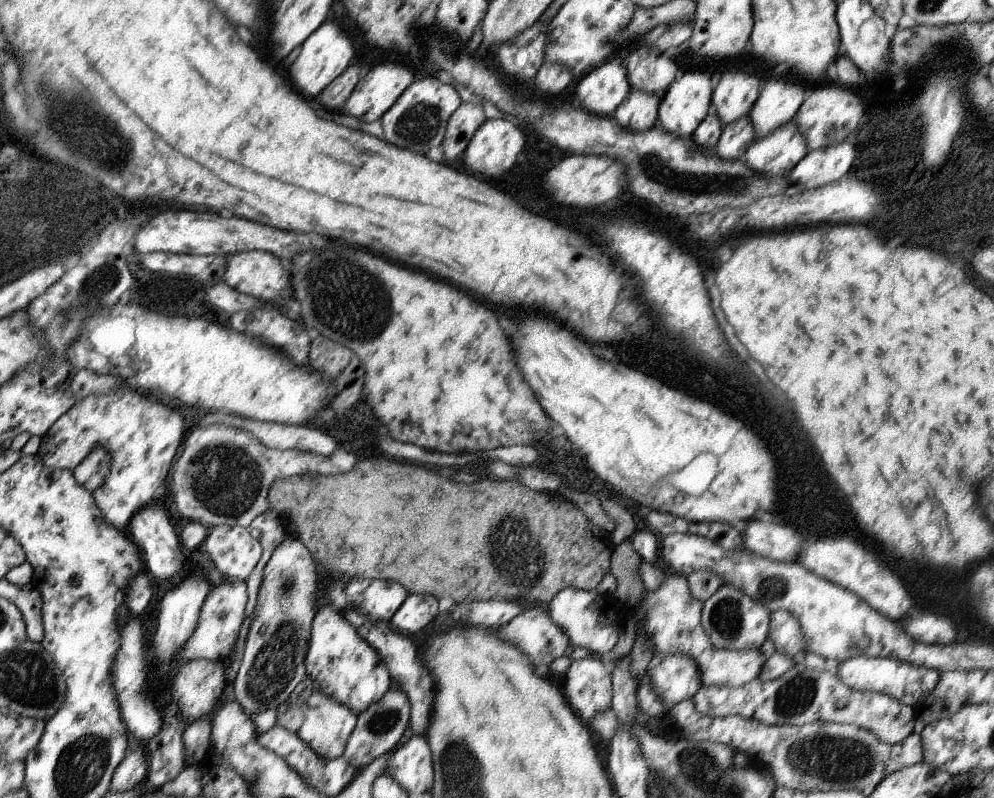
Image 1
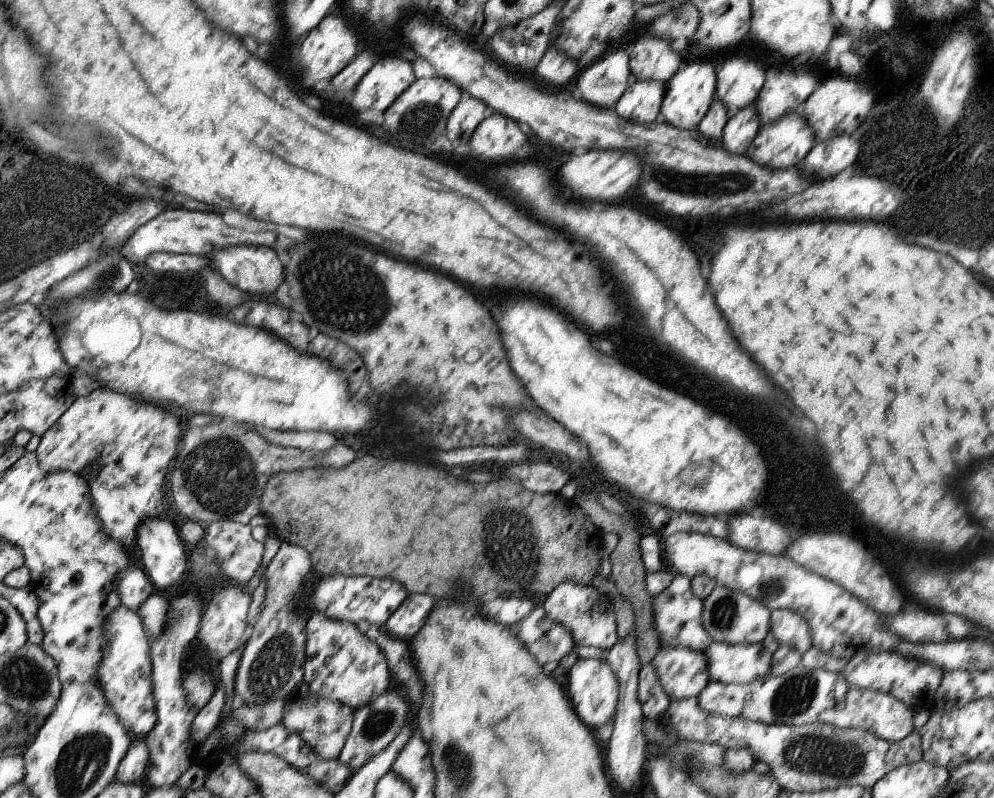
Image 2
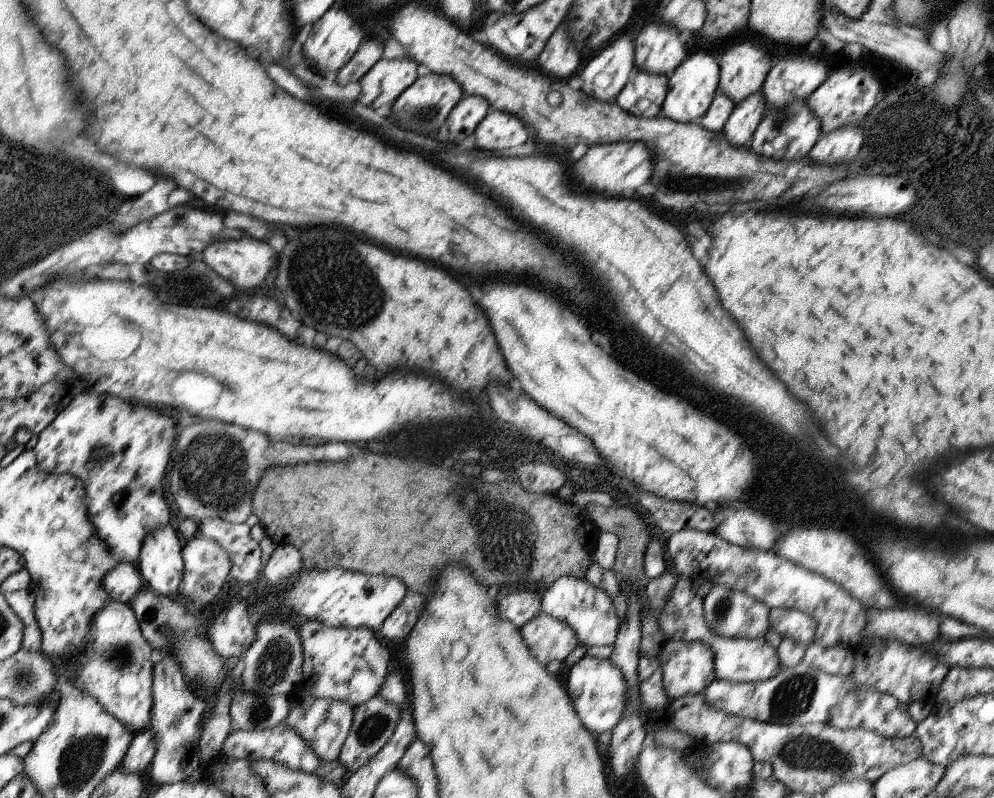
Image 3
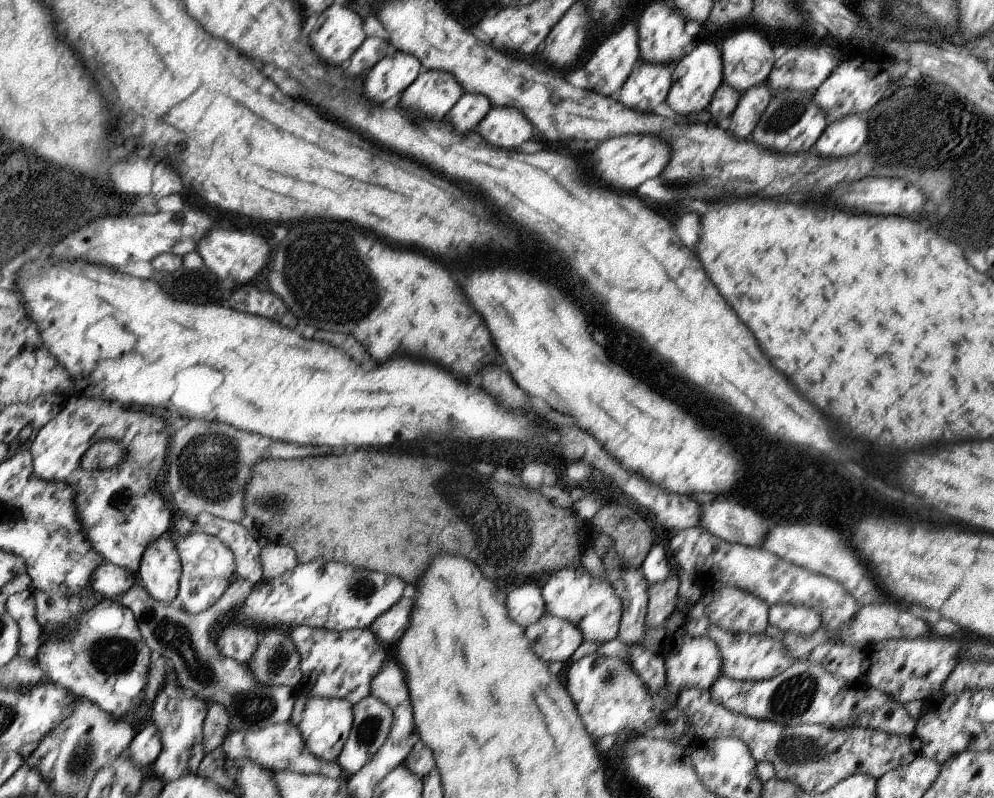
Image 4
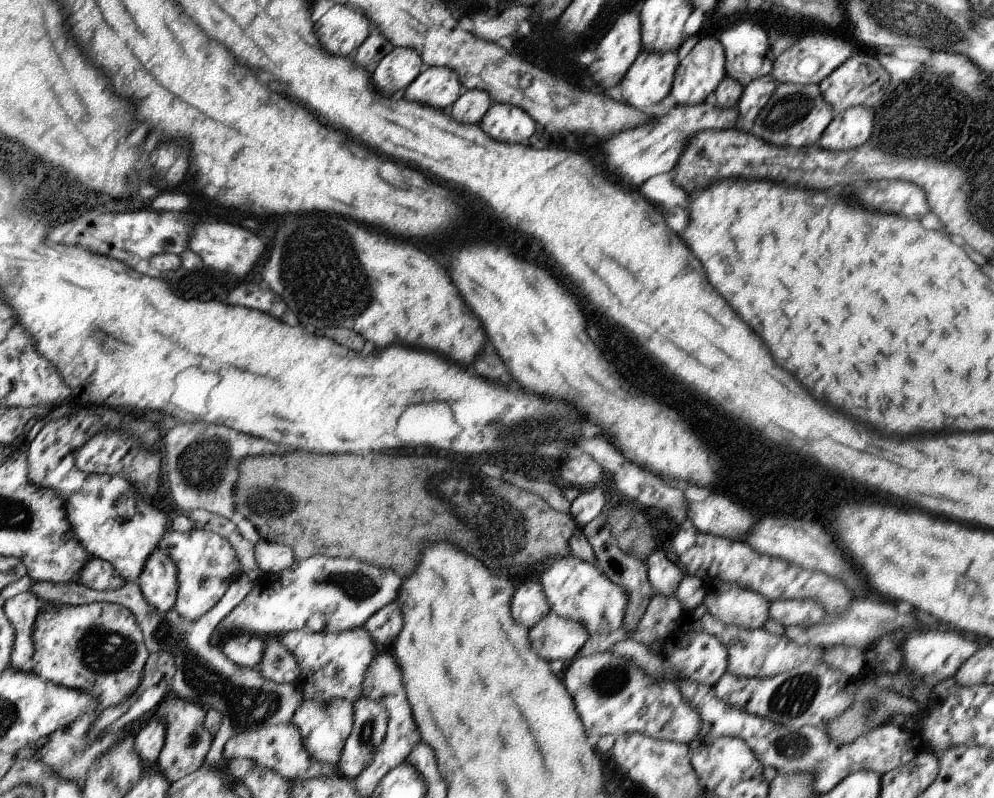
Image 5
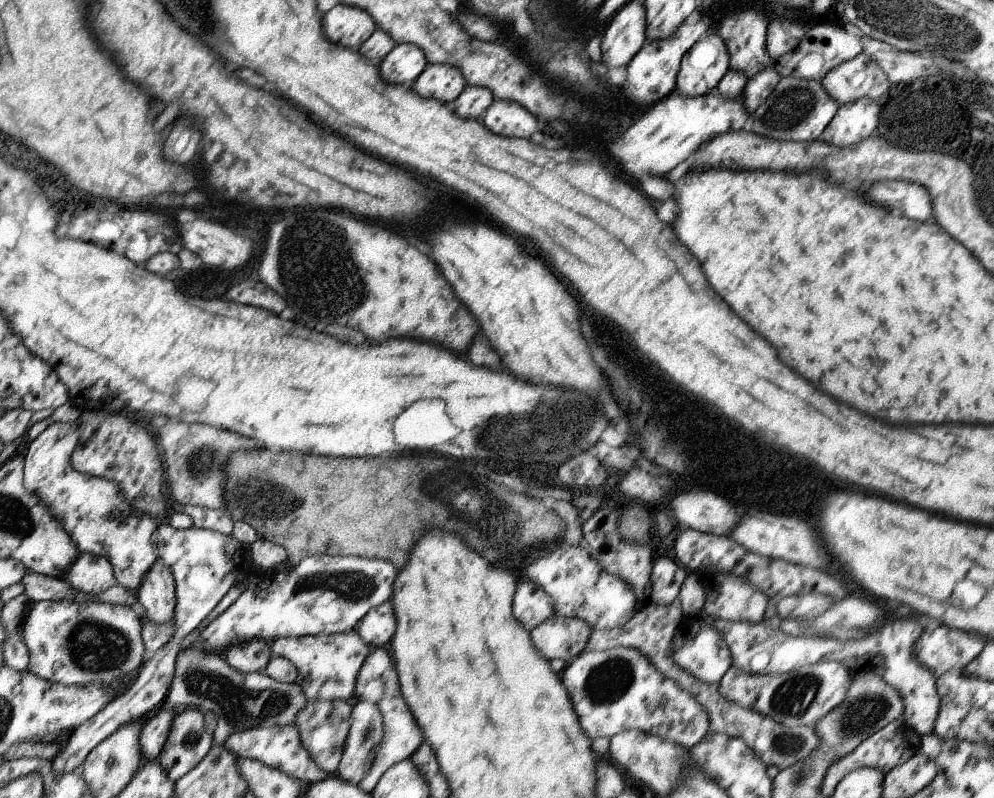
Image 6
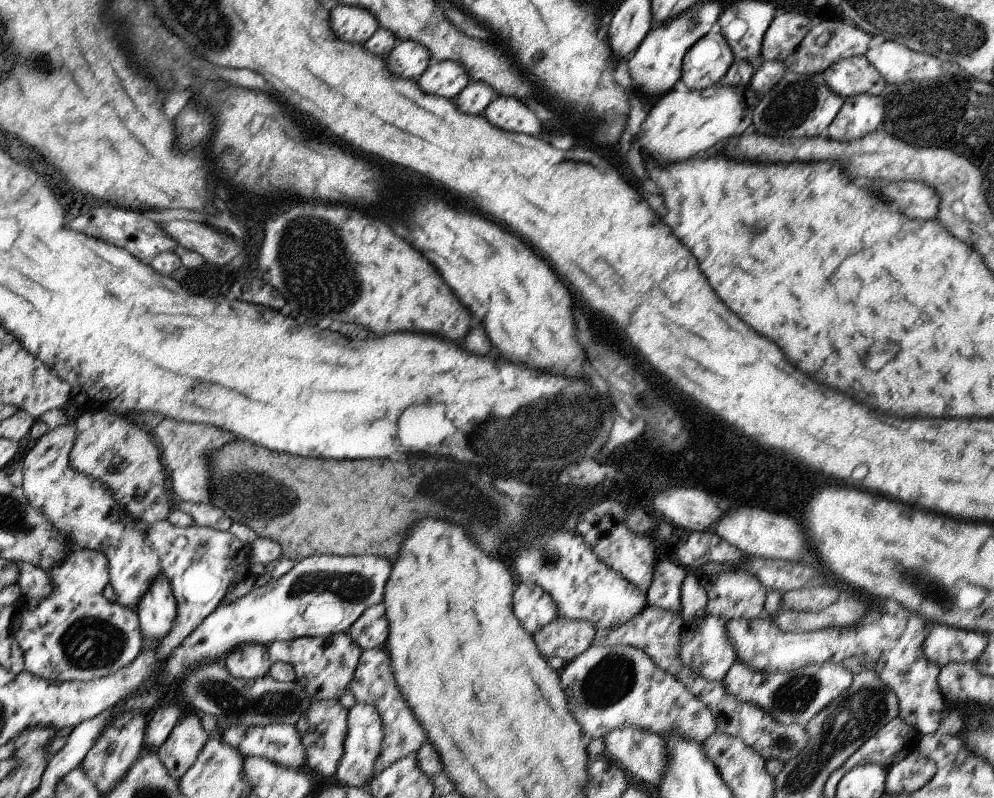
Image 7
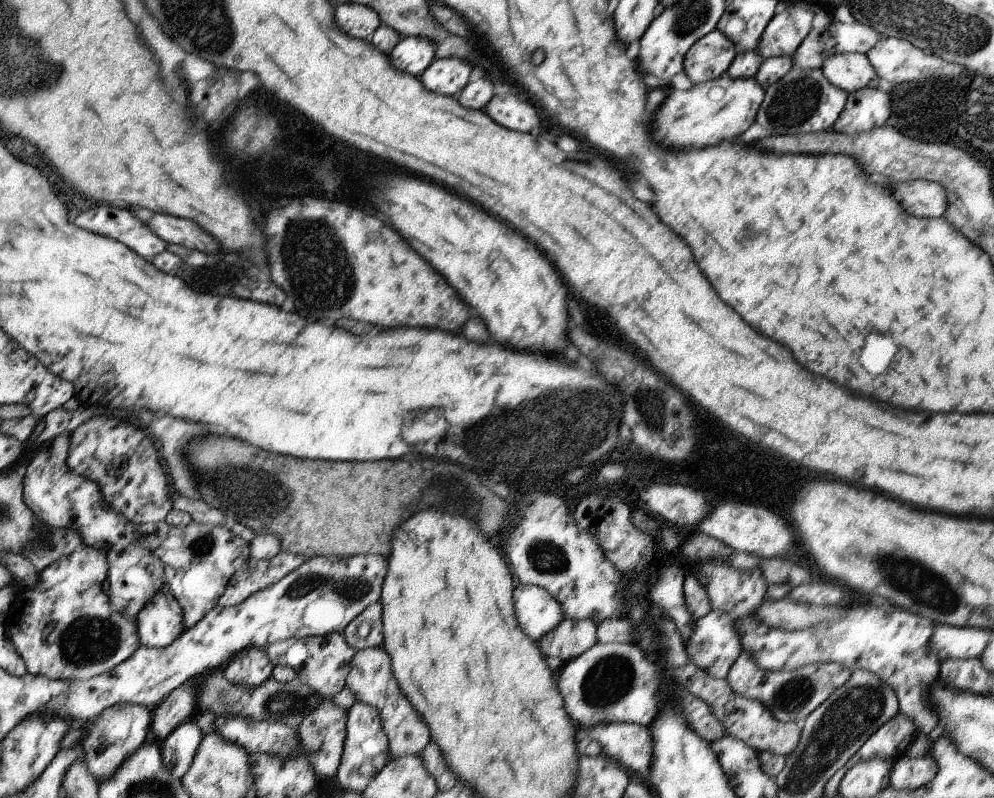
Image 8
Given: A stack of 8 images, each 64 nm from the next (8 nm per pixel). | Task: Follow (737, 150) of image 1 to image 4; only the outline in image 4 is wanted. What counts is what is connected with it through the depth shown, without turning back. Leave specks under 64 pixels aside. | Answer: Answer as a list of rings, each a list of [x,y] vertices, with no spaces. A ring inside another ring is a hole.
[[[766,82],[752,86],[742,93],[737,108],[725,124],[726,130],[733,133],[737,140],[750,138],[773,96]]]

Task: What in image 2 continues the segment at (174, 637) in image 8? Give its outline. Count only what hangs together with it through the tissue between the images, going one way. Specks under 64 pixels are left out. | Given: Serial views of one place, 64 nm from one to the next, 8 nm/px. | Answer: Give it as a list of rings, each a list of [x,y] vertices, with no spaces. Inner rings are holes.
[[[146,518],[137,532],[137,561],[148,576],[150,584],[156,590],[170,590],[178,586],[186,572],[186,551],[176,528],[170,522],[162,522],[162,518]]]

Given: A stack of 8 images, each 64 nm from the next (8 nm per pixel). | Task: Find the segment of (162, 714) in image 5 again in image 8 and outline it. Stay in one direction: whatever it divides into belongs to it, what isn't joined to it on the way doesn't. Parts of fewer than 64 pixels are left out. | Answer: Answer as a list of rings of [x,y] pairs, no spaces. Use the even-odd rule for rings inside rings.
[[[194,718],[183,723],[160,743],[161,756],[173,778],[182,779],[190,769],[204,734]]]

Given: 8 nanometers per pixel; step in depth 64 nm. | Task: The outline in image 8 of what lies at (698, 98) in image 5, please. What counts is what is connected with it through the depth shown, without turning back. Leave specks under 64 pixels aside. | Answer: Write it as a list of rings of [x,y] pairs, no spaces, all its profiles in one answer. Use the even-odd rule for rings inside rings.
[[[715,29],[690,48],[683,69],[694,85],[705,83],[726,74],[736,54],[736,46]]]

